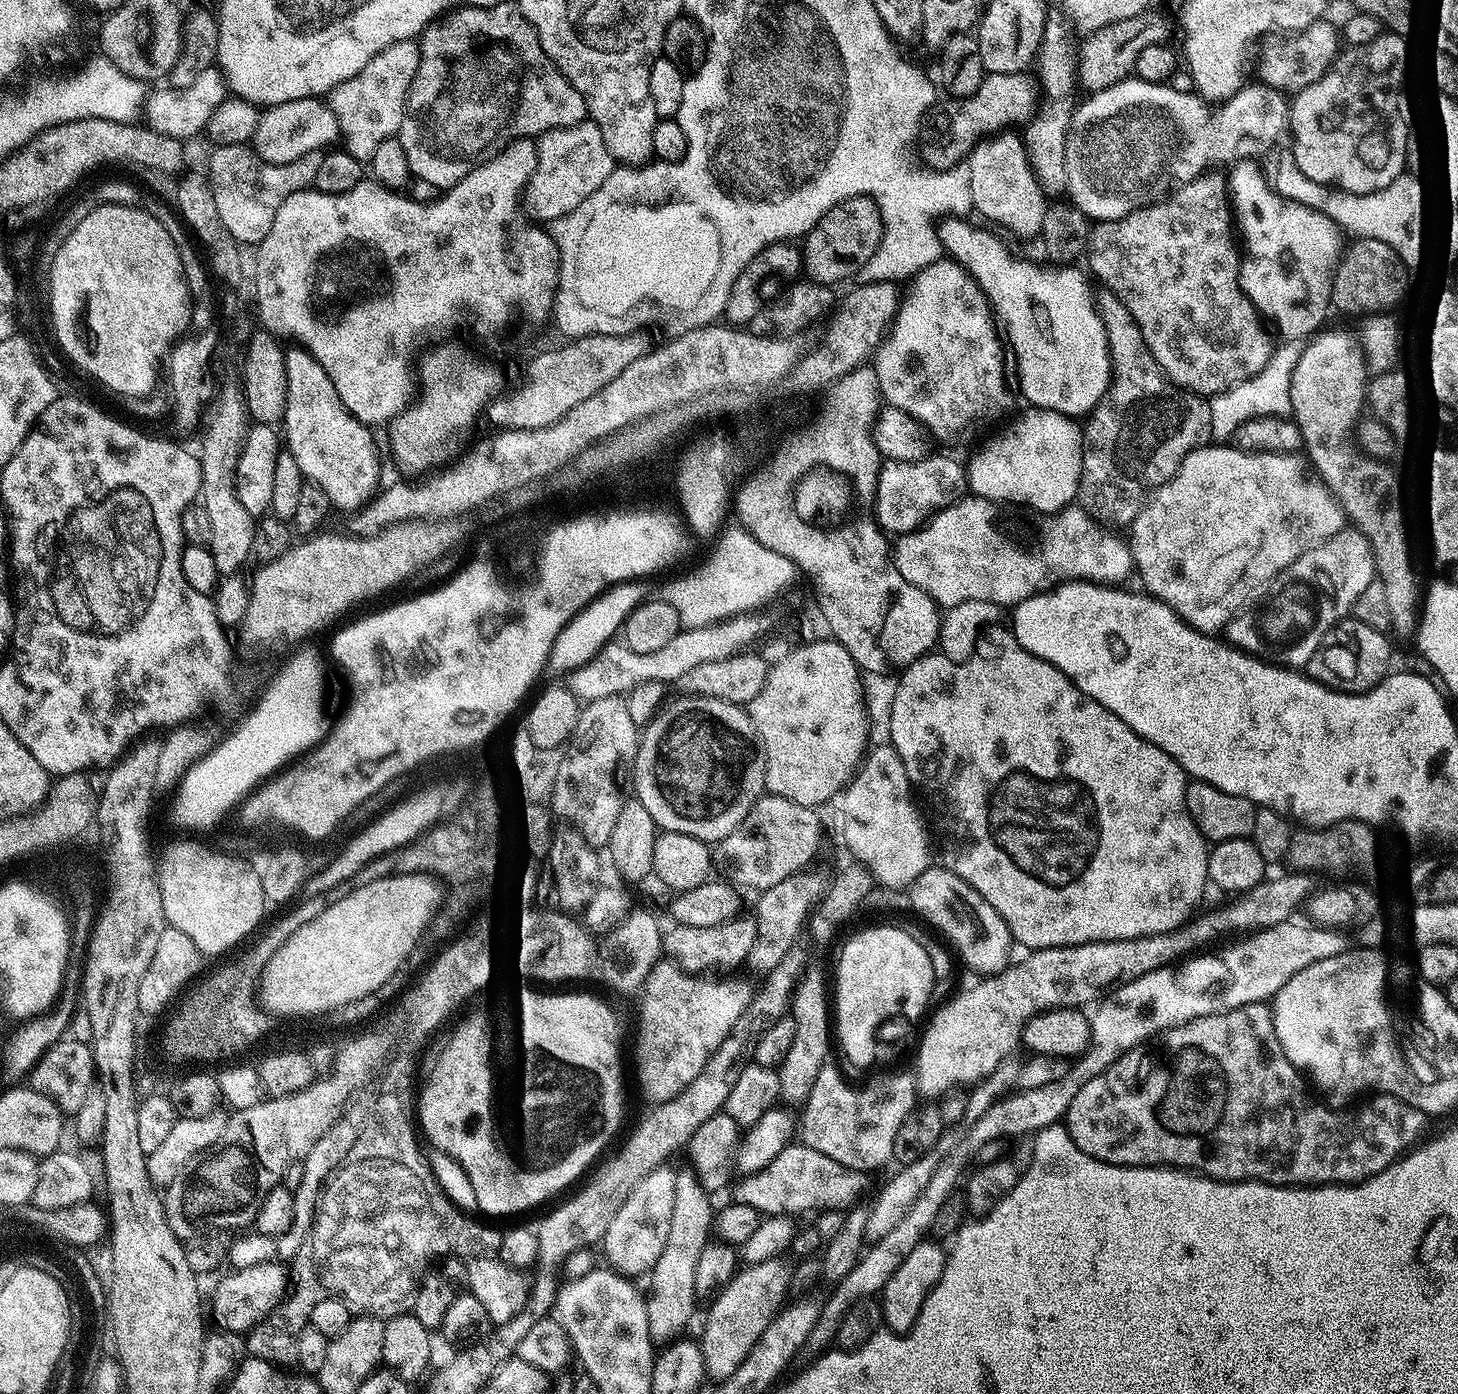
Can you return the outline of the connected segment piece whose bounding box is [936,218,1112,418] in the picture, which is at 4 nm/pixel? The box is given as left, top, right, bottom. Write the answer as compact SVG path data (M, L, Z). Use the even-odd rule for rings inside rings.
M964 218L941 219L936 224L940 247L980 287L987 307L1002 329L1007 347L1008 344L1012 347L1021 394L1032 403L1029 405L1033 409L1041 412L1057 412L1067 418L1087 417L1112 382L1108 339L1094 292L1092 296L1092 288L1088 285L1089 277L1084 277L1076 266L1049 266L1044 262L1026 261L1011 247L1008 246L1008 249L1005 241L992 230L975 228L968 222Z

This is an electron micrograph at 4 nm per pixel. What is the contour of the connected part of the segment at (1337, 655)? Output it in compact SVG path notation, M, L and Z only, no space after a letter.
M1345 618L1335 624L1322 638L1318 650L1306 665L1307 675L1335 688L1337 692L1368 692L1377 682L1389 675L1392 664L1392 644L1385 633L1374 630L1355 618Z

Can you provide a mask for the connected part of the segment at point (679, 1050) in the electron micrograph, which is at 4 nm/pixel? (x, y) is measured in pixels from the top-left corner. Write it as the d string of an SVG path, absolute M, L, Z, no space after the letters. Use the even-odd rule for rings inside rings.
M661 958L650 970L642 987L640 1000L640 1029L636 1032L636 1080L651 1102L672 1100L698 1074L702 1074L713 1055L729 1035L731 1035L743 1014L751 1007L754 986L748 980L739 980L736 974L728 974L725 980L715 980L712 974L693 974L685 971L671 958Z

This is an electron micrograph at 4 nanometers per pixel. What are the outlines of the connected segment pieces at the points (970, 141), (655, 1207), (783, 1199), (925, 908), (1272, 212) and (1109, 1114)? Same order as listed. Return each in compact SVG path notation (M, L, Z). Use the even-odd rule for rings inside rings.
M1027 71L985 75L974 94L957 99L949 112L933 111L925 119L918 137L918 156L929 168L952 170L965 159L973 145L985 136L1023 125L1031 120L1038 103L1038 88Z
M668 1166L656 1168L630 1192L611 1220L602 1241L602 1249L609 1260L607 1263L621 1275L629 1278L647 1275L660 1258L670 1233L676 1184L675 1169Z
M793 1142L786 1145L782 1154L770 1162L770 1166L747 1173L740 1179L734 1184L735 1203L754 1206L754 1210L764 1216L796 1218L799 1212L819 1214L824 1209L852 1208L858 1200L856 1195L864 1188L866 1176L865 1173L855 1172L834 1162L832 1158L826 1158L826 1154L818 1154L818 1150L802 1142Z
M929 866L907 892L912 903L911 911L917 912L926 923L933 924L941 932L939 935L954 949L955 955L959 959L961 956L974 971L995 974L1009 967L1008 951L1014 948L1014 941L1006 922L994 910L994 906L990 906L982 894L962 882L958 874L943 866Z
M1242 160L1226 176L1234 224L1244 235L1240 291L1286 339L1303 341L1328 316L1333 272L1342 255L1342 232L1320 213L1281 196L1264 181L1258 165L1256 160Z
M1267 1003L1238 1006L1238 1010L1230 1010L1222 1014L1210 1014L1206 1018L1194 1018L1194 1022L1186 1022L1177 1028L1161 1032L1159 1036L1151 1039L1146 1044L1131 1048L1118 1062L1114 1062L1098 1078L1086 1082L1074 1102L1070 1102L1070 1110L1063 1118L1063 1125L1067 1128L1074 1146L1082 1150L1095 1160L1107 1164L1118 1164L1122 1168L1154 1168L1167 1166L1187 1170L1193 1174L1208 1176L1211 1180L1257 1180L1260 1184L1278 1184L1281 1186L1327 1186L1339 1184L1347 1186L1358 1184L1361 1180L1369 1180L1386 1170L1401 1156L1405 1155L1421 1139L1424 1132L1426 1117L1422 1110L1410 1106L1393 1096L1376 1094L1371 1097L1372 1104L1343 1116L1340 1112L1331 1112L1324 1104L1312 1104L1310 1097L1304 1093L1304 1080L1300 1069L1296 1068L1290 1058L1282 1050L1278 1042L1278 1034L1274 1030L1272 1010Z

